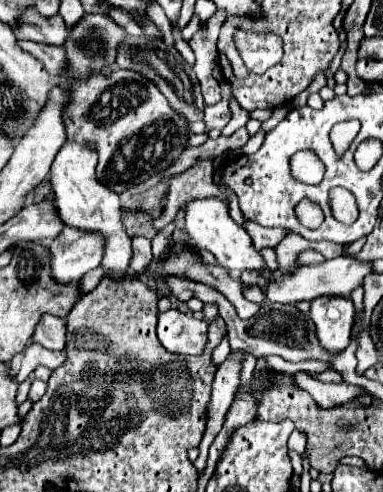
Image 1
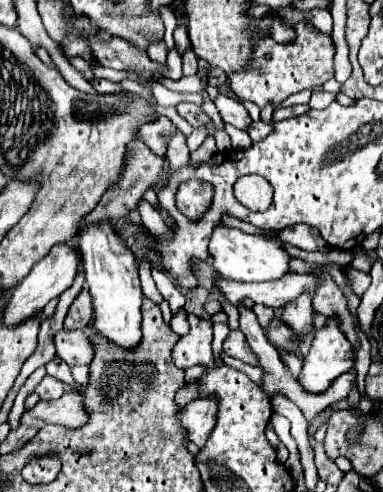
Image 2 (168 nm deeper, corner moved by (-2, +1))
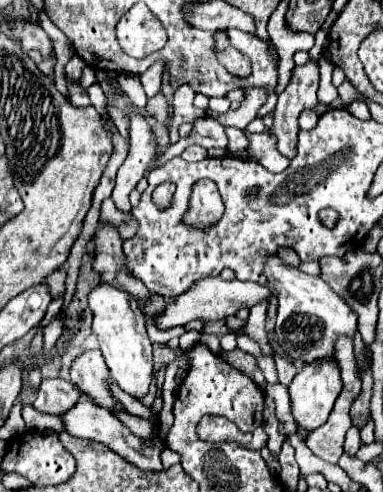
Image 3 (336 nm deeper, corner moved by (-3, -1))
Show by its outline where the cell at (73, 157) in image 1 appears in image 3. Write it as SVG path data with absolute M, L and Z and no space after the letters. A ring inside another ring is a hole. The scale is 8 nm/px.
M99 283L89 293L89 307L93 311L91 329L99 337L101 353L111 371L111 377L131 397L137 397L137 399L143 397L149 391L153 361L151 361L151 341L145 329L145 315L137 299L131 293L121 291L113 285Z

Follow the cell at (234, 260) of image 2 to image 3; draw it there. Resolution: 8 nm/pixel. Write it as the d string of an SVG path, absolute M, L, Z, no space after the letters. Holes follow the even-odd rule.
M265 255L265 277L267 285L278 295L275 318L277 343L289 355L293 363L311 363L313 359L333 357L337 335L353 337L357 329L357 317L351 307L321 279L287 265L279 255Z

